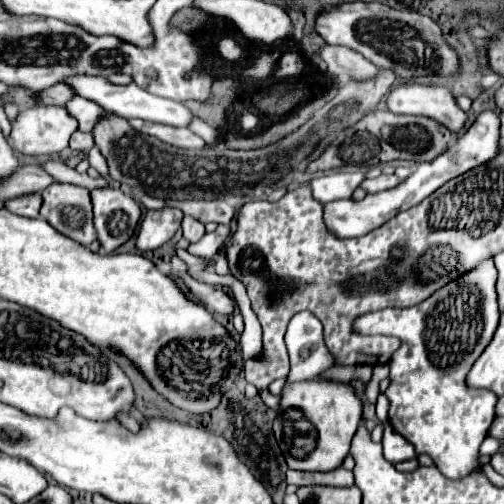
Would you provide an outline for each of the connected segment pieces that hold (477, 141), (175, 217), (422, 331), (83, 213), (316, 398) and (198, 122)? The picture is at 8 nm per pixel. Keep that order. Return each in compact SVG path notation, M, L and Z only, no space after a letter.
M483 110L477 116L477 120L473 122L473 126L461 138L457 138L451 146L447 146L447 150L443 154L439 154L431 162L419 164L415 168L415 172L407 180L403 180L399 186L395 186L391 190L377 192L377 194L367 194L363 200L347 198L347 200L333 200L333 202L323 204L325 228L337 238L363 236L363 234L375 230L377 226L385 224L389 218L393 218L401 210L415 206L417 202L421 202L423 198L433 194L439 186L443 186L447 180L457 178L457 176L469 172L471 168L485 164L489 158L493 158L493 154L497 154L497 142L499 142L499 116L493 110Z
M165 206L161 210L149 210L143 222L139 224L137 248L145 252L163 246L181 228L181 220L183 220L183 212L179 208Z
M493 258L479 262L473 270L461 274L459 278L445 284L441 290L431 294L417 306L411 308L385 308L357 318L355 330L363 334L391 334L401 338L401 350L397 350L397 364L389 364L389 388L385 396L389 398L389 424L397 434L409 440L417 454L427 454L435 460L437 468L449 478L463 478L479 466L479 446L485 440L493 420L495 420L495 394L485 394L485 390L469 388L465 378L473 362L481 356L485 346L491 342L499 324L497 306L497 268Z
M53 182L43 190L43 206L39 216L55 230L83 246L89 246L97 238L87 188Z
M325 378L285 382L279 412L273 420L273 432L289 468L305 472L329 472L339 468L349 454L351 438L361 424L361 414L363 400L355 394L351 384Z
M193 118L191 122L193 124L189 124L189 130L193 130L195 134L199 134L209 146L215 146L217 144L217 136L219 134L217 134L217 130L213 126L209 126L207 122L203 122L201 118Z

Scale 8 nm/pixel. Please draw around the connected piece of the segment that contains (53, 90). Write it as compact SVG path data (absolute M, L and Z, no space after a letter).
M57 84L35 92L35 96L37 96L37 104L65 104L73 96L73 92L69 92L69 86L65 84Z

